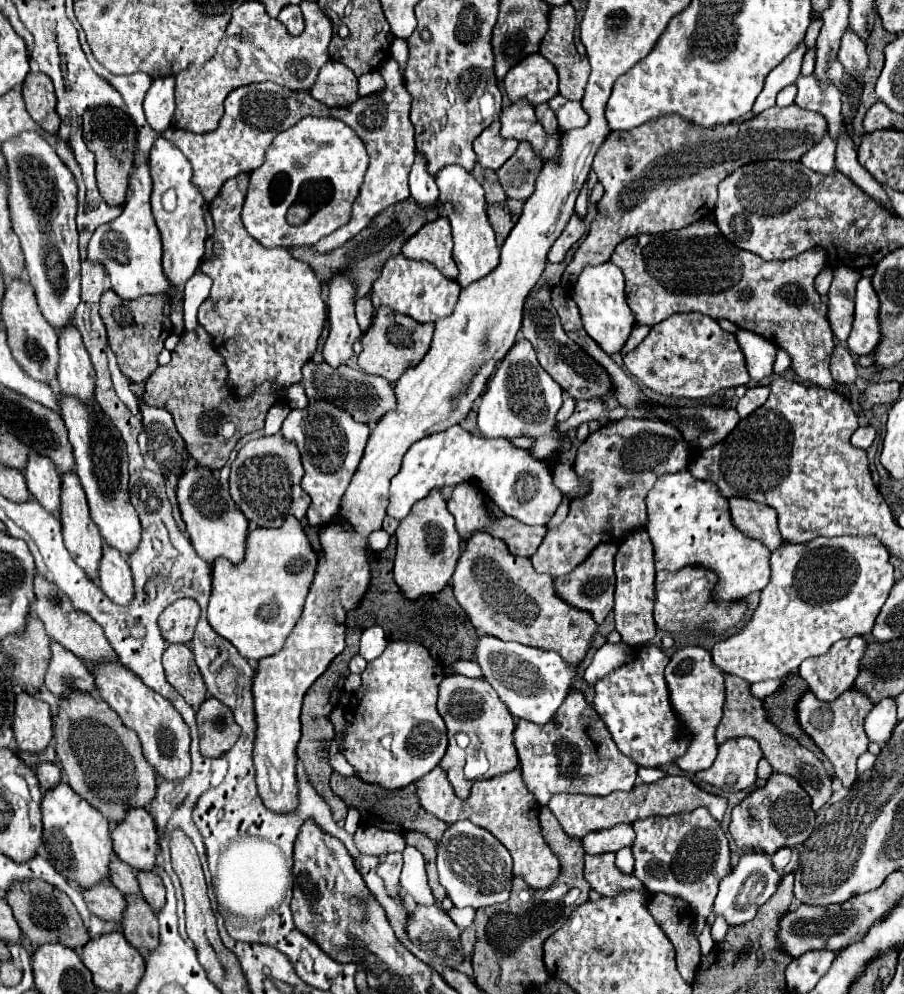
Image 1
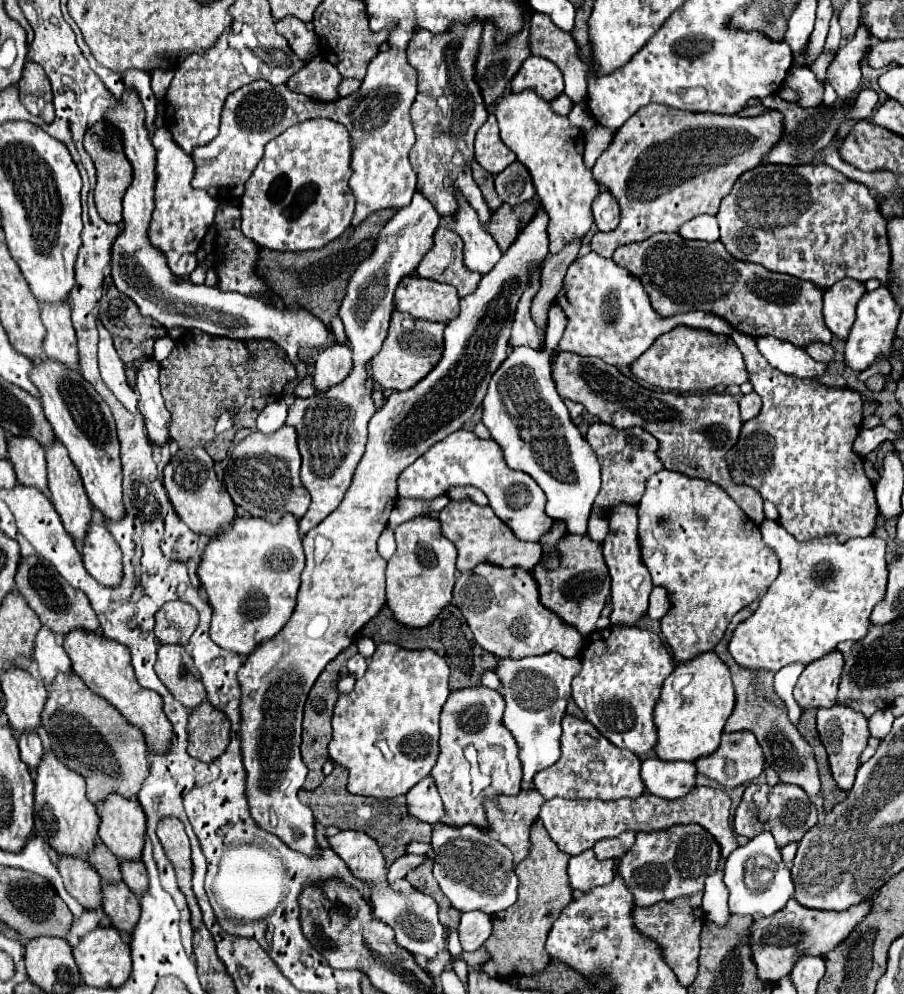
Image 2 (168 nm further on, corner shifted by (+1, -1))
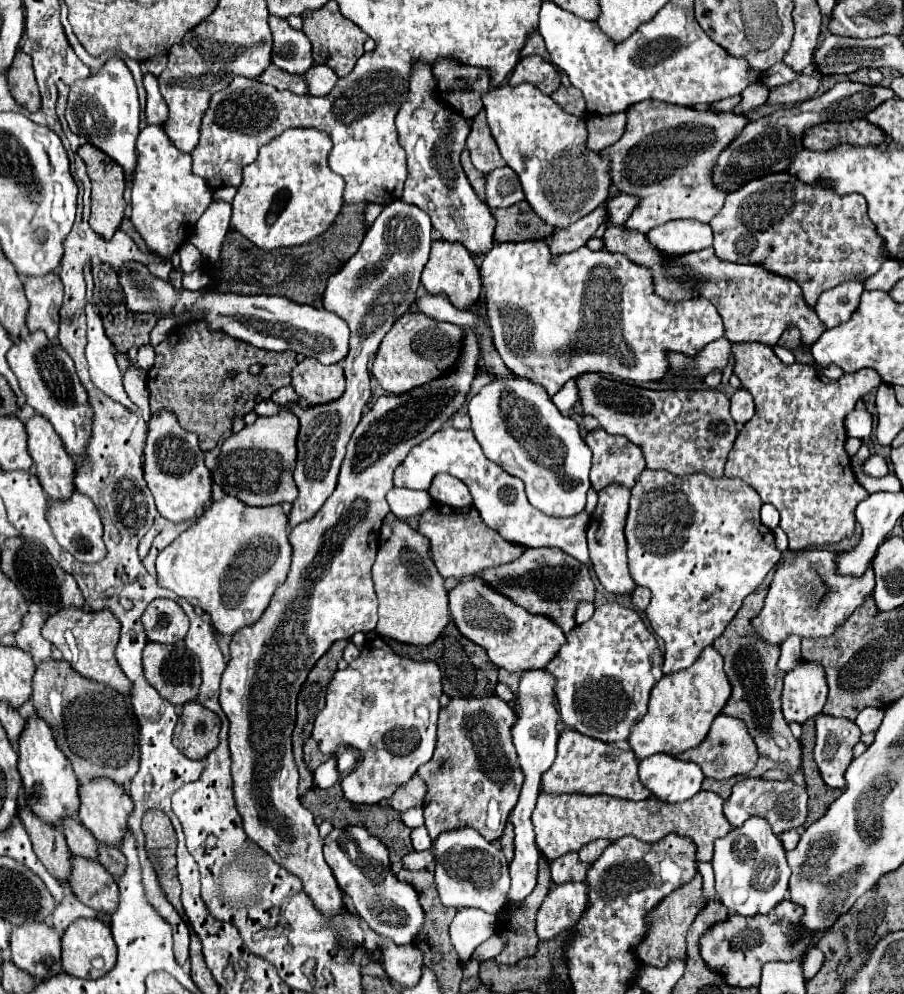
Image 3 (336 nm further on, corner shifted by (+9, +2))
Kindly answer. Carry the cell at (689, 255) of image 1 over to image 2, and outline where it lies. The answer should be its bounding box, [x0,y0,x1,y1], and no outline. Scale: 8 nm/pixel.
[613,233,831,347]

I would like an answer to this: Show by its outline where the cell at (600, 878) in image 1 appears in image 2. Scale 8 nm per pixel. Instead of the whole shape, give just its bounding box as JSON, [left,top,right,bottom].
[567,851,613,891]

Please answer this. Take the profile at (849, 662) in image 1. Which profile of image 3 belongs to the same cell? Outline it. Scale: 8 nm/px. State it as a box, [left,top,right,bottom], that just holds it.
[781,662,827,724]

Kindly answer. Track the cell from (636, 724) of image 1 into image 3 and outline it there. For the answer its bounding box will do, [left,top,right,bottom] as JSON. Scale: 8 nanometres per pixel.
[547,602,663,744]

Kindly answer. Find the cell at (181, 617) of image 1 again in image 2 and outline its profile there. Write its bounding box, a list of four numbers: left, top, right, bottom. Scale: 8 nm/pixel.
[155,601,197,645]

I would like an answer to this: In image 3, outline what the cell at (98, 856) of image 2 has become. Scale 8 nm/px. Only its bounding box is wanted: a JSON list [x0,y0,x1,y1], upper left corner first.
[63,818,97,860]

